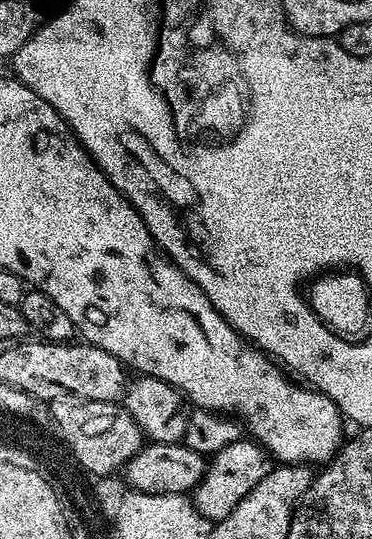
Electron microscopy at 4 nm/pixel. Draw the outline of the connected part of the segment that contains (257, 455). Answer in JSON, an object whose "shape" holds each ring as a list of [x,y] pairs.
{"shape":[[[243,437],[237,439],[232,445],[224,445],[214,455],[209,456],[204,477],[198,482],[198,486],[192,492],[194,507],[205,519],[217,521],[228,517],[260,481],[264,481],[266,474],[270,472],[272,459],[269,454],[257,442]]]}

